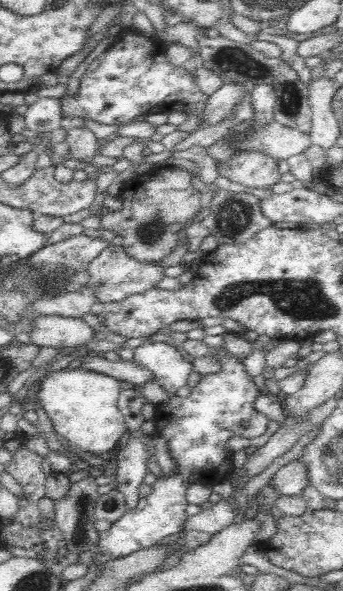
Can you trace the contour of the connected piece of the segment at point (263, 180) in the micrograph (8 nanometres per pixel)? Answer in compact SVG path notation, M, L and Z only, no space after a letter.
M255 151L235 153L224 165L218 167L220 176L225 176L245 188L257 188L257 190L271 189L272 186L281 182L283 172L279 170L278 162L269 158L269 156L255 153Z

